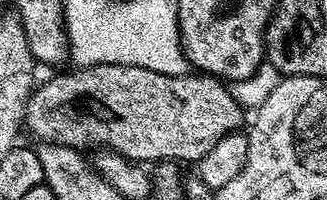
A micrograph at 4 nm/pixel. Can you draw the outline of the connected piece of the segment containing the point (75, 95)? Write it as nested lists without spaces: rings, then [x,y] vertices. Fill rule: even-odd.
[[[97,64],[73,71],[70,74],[62,72],[43,84],[41,81],[30,93],[24,128],[42,144],[64,144],[79,150],[96,146],[142,164],[154,164],[159,160],[184,160],[196,164],[222,137],[242,126],[242,106],[217,77],[190,72],[185,76],[166,75],[146,67],[123,64]]]

